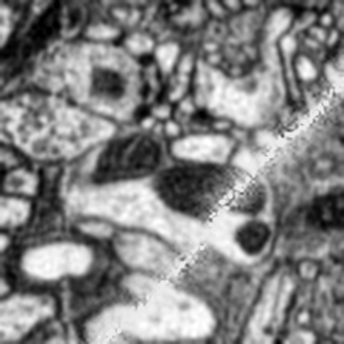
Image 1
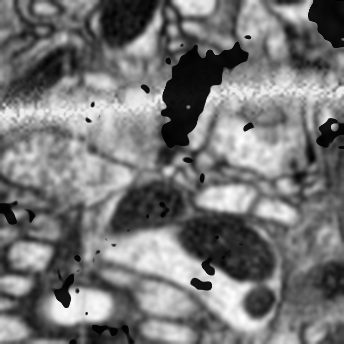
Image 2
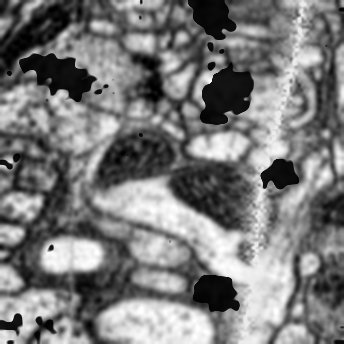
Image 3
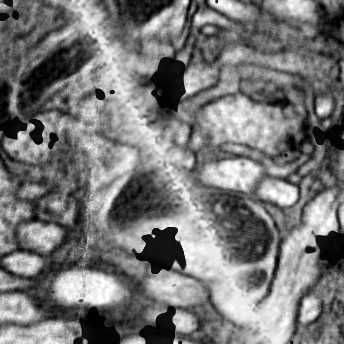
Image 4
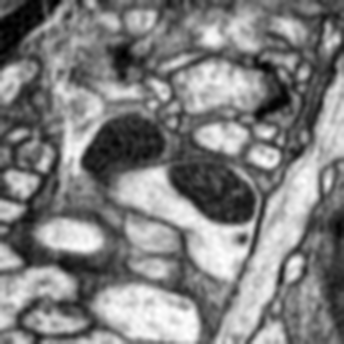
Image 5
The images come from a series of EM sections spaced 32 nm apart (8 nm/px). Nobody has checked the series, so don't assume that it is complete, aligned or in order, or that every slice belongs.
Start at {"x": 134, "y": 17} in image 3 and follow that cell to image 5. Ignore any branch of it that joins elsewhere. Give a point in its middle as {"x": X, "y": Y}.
{"x": 138, "y": 23}

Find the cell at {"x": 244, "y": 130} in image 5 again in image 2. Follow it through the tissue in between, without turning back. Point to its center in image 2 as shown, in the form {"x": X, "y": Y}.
{"x": 238, "y": 199}

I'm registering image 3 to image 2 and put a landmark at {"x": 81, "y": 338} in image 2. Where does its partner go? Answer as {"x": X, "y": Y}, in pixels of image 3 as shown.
{"x": 70, "y": 286}

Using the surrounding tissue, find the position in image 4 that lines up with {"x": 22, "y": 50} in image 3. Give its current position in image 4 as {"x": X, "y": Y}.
{"x": 46, "y": 80}

